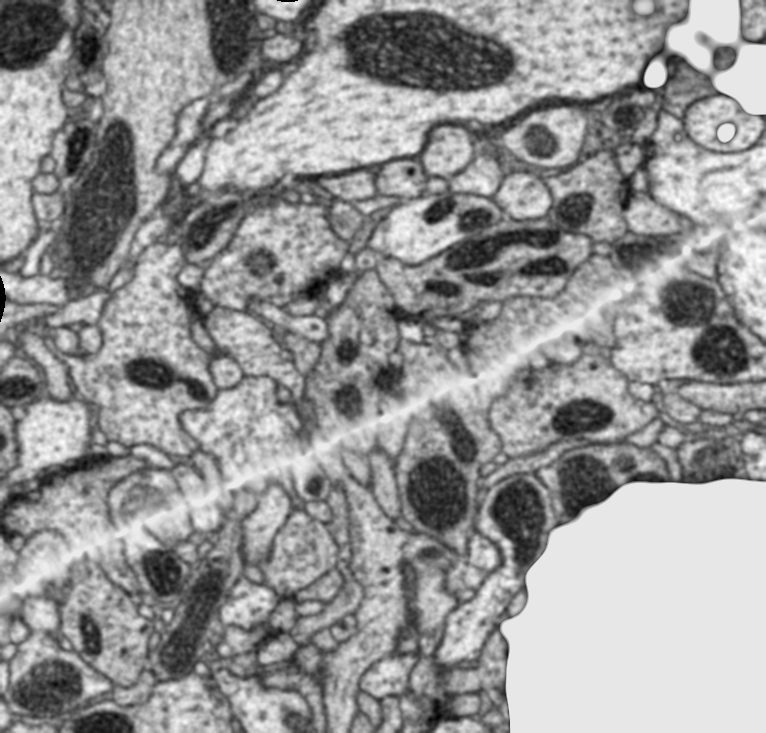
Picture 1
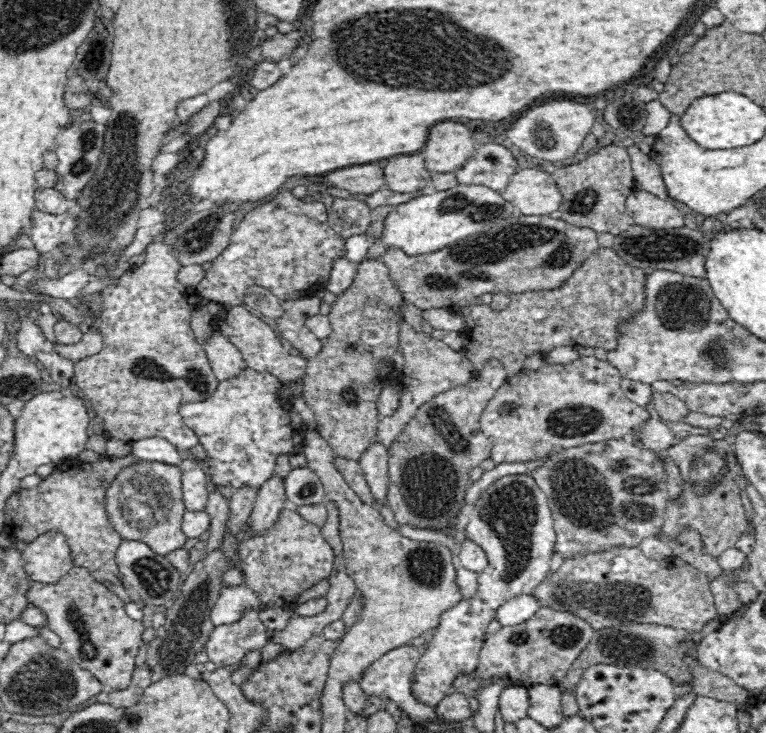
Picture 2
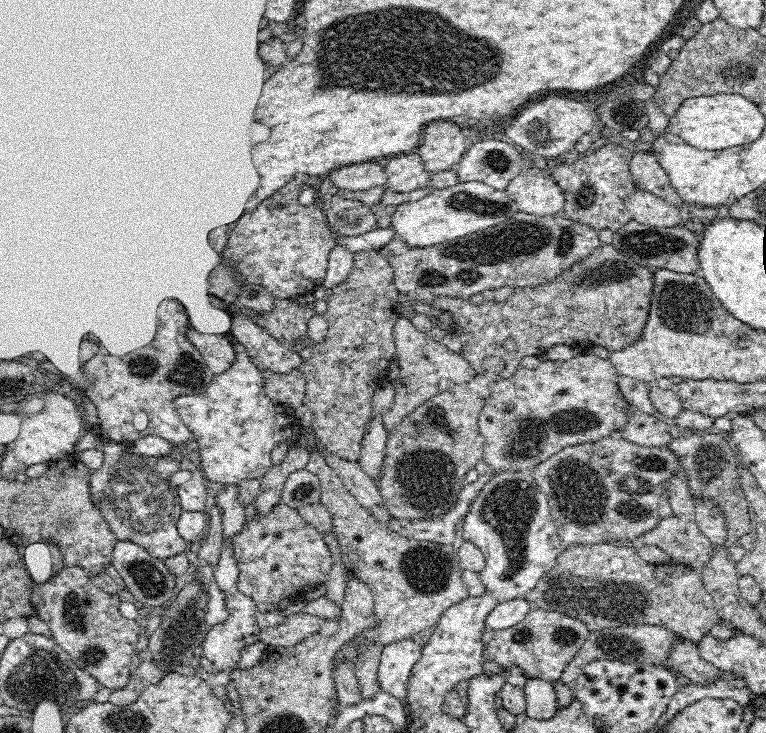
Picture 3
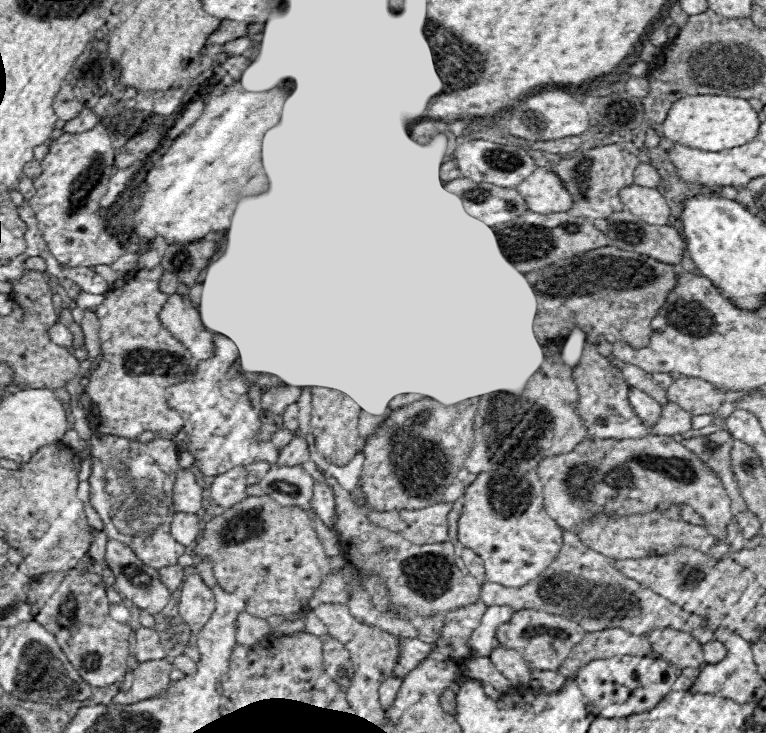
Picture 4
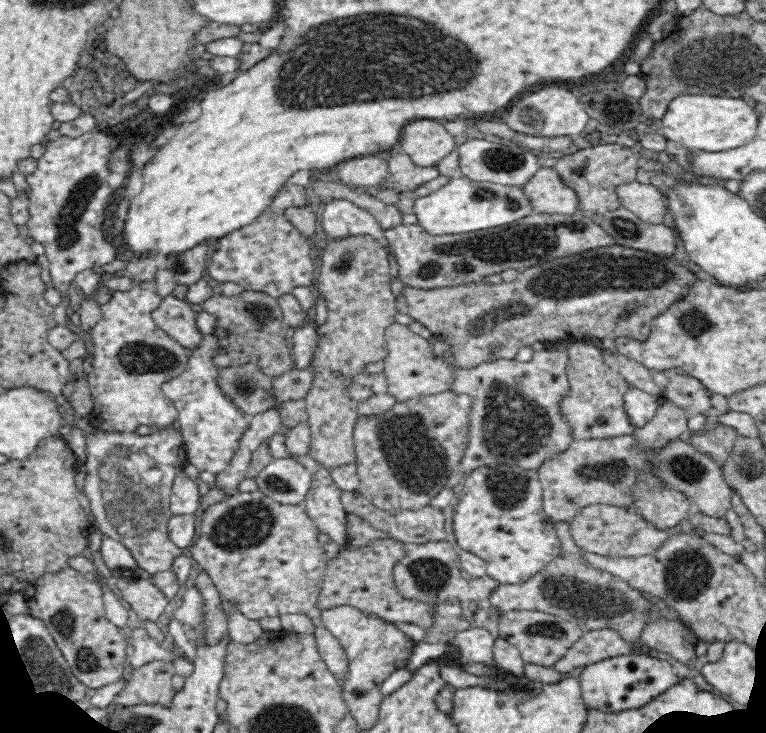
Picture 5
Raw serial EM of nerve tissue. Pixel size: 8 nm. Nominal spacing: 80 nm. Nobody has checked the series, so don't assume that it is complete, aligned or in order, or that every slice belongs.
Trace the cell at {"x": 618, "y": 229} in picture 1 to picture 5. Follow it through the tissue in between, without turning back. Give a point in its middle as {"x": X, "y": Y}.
{"x": 594, "y": 175}

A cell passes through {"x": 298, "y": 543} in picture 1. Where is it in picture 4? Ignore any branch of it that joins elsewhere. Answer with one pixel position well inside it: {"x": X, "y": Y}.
{"x": 270, "y": 554}

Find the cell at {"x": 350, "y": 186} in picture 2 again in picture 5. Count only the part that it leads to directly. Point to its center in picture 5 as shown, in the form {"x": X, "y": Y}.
{"x": 365, "y": 171}

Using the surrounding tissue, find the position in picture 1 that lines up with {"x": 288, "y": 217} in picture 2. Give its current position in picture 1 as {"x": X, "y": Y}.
{"x": 282, "y": 220}

